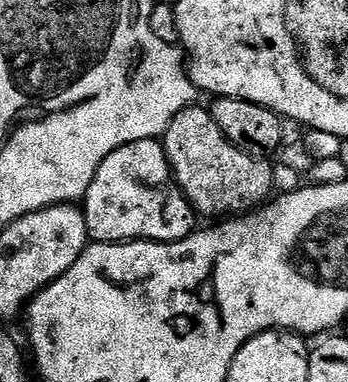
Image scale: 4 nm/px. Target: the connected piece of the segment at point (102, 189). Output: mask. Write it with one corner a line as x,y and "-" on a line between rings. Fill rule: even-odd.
145,139
144,141
132,141
132,145
124,145
120,149
116,149
106,158
104,162
96,169
96,173
92,177
92,185
88,189
86,198
81,204
82,212
86,218
86,225
91,240
95,243
128,243
131,241
149,241
151,243
174,243
177,239
188,237
191,231
195,230
196,212
191,207
190,202
182,194
182,190
178,188
178,184
174,181
174,175
170,171
170,166
166,160
166,150
162,147
158,139

